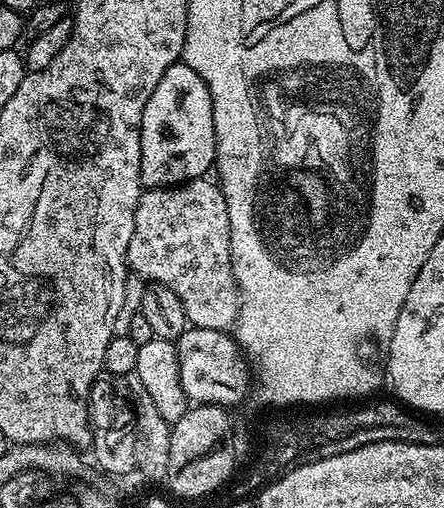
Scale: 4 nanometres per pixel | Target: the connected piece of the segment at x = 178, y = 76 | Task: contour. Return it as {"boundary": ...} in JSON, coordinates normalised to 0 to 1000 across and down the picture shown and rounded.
{"boundary":[[[412,126],[374,134],[374,150],[356,157],[356,173],[347,173],[338,197],[329,197],[329,213],[320,213],[318,368],[354,374],[466,344],[482,327],[484,283],[482,213],[455,150]]]}

